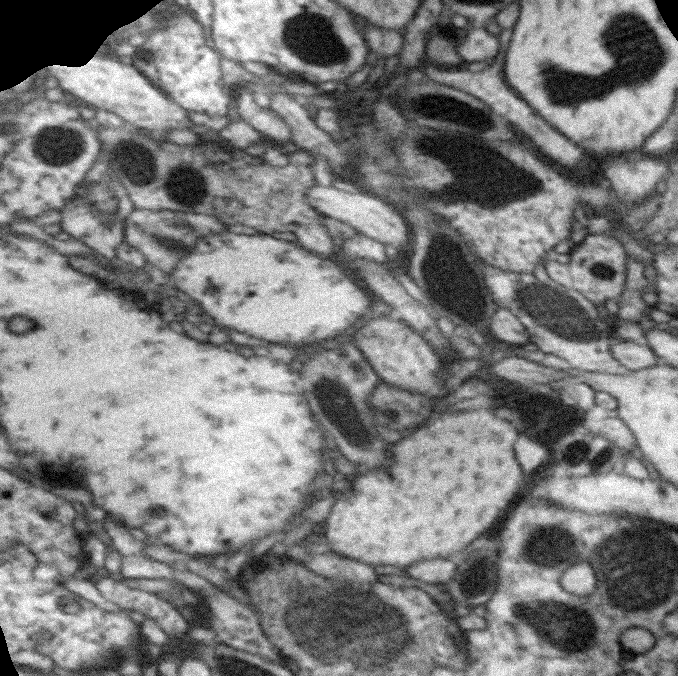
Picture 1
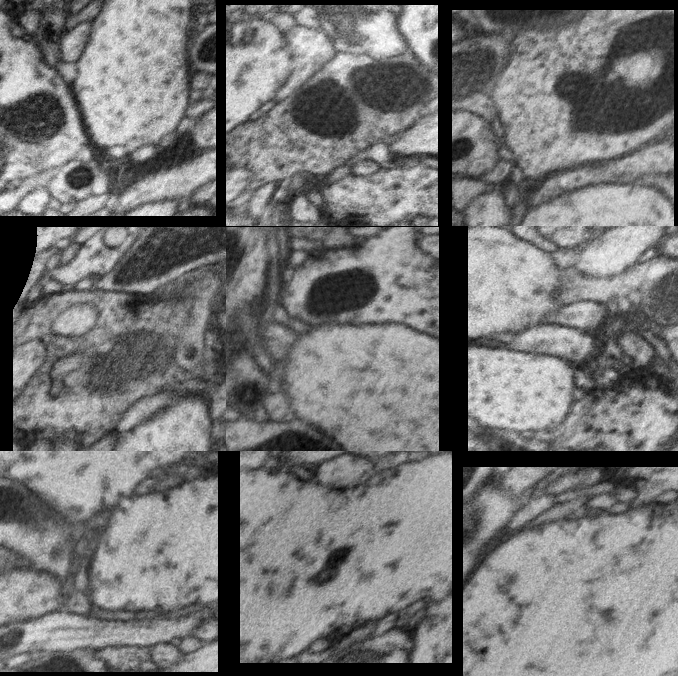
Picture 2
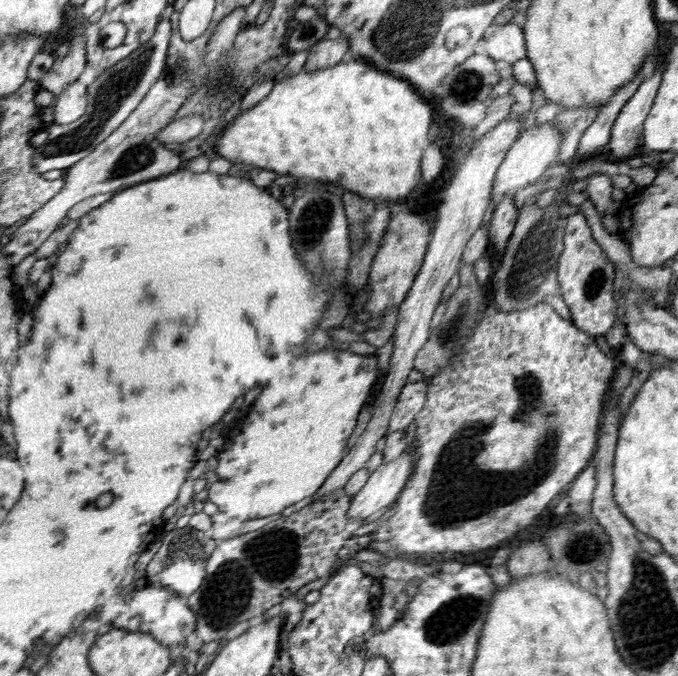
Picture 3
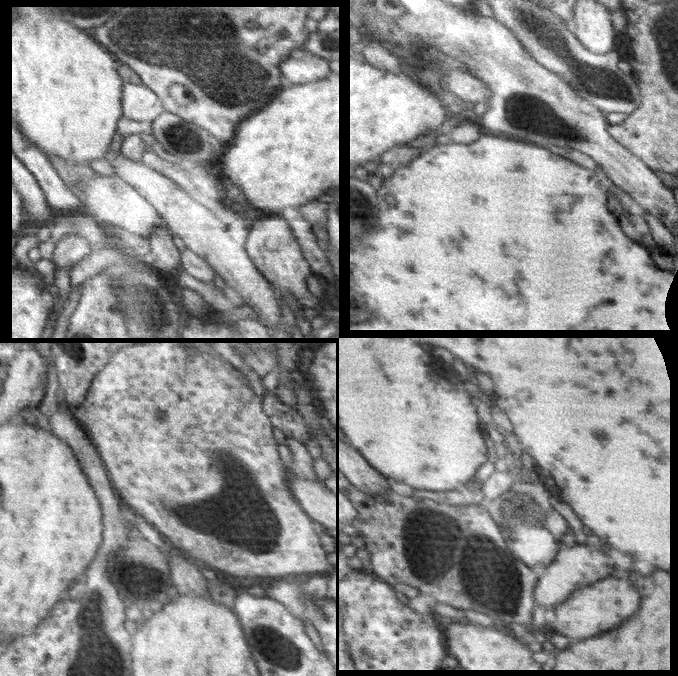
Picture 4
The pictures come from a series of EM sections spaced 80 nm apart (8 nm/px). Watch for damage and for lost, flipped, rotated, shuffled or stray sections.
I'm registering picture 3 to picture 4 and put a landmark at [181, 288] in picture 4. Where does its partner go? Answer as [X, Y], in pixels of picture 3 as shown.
[496, 255]

